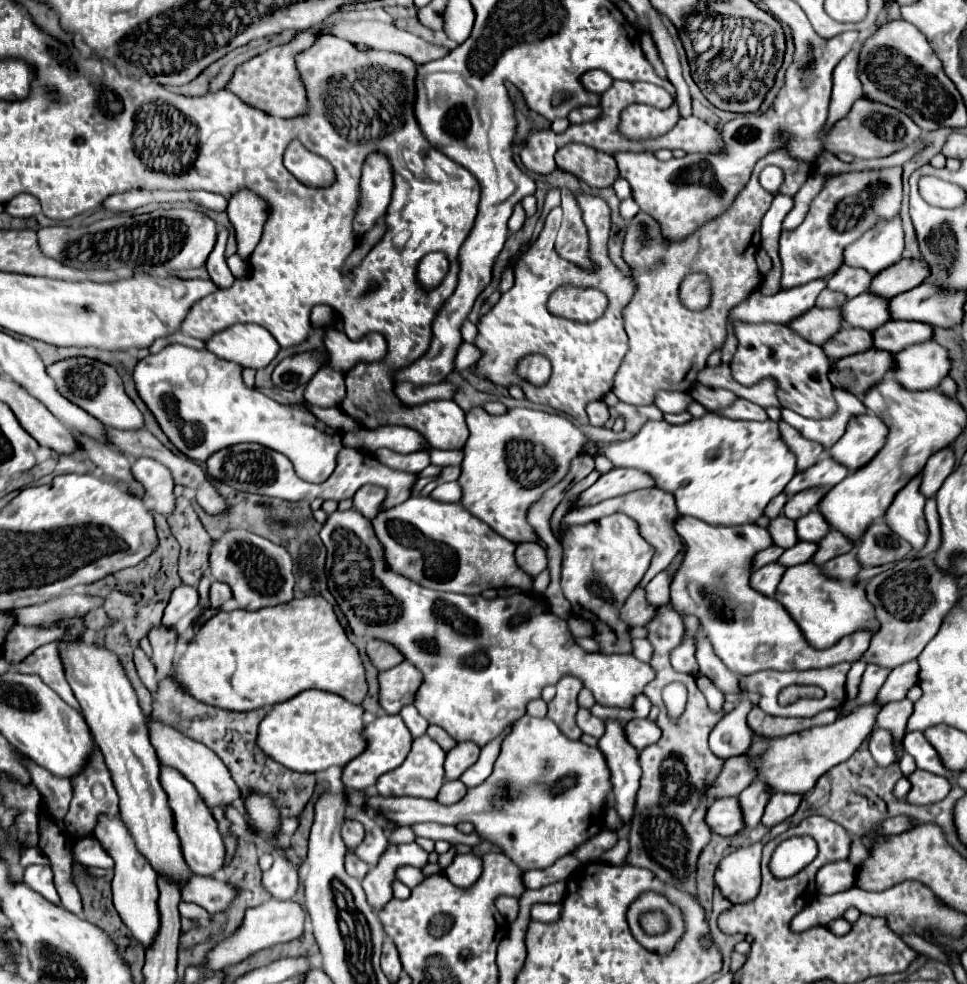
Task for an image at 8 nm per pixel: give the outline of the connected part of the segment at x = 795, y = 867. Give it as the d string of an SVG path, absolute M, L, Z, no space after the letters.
M794 836L778 844L770 860L770 872L776 878L790 878L798 874L816 858L816 842L810 836Z

